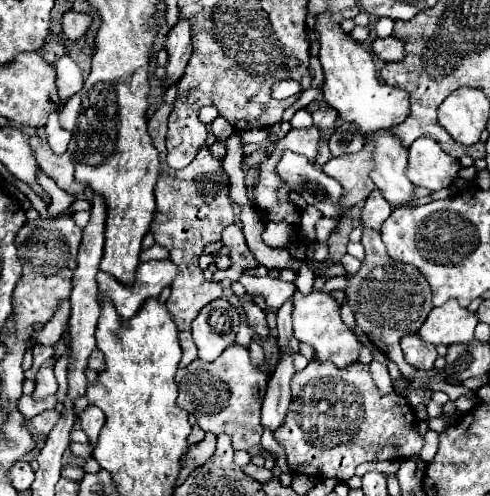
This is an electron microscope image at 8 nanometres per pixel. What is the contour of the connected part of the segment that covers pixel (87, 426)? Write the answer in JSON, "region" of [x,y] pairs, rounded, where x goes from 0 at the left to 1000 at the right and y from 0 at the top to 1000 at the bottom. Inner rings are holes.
{"region":[[[178,817],[173,829],[161,837],[161,845],[165,845],[165,865],[178,873],[186,897],[194,897],[194,889],[202,881],[202,869],[206,869],[206,861],[214,853],[210,829],[202,821],[194,821],[194,817]]]}

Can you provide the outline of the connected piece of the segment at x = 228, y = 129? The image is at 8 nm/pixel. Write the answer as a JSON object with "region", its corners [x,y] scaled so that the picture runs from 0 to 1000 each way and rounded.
{"region":[[[443,236],[443,244],[431,252],[431,264],[435,264],[435,272],[443,276],[443,284],[463,284],[463,280],[476,272],[480,260],[463,248],[463,240]]]}

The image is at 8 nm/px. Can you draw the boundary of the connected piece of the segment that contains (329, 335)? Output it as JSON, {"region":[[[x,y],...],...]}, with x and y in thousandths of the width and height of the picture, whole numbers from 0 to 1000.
{"region":[[[602,587],[598,603],[602,603],[602,623],[598,623],[602,679],[614,692],[631,692],[643,700],[643,708],[647,708],[643,724],[676,728],[688,740],[708,740],[708,736],[724,732],[733,720],[733,708],[737,708],[737,692],[696,647],[692,611],[671,591],[659,591],[659,587],[639,587],[635,595],[618,595],[618,591]]]}

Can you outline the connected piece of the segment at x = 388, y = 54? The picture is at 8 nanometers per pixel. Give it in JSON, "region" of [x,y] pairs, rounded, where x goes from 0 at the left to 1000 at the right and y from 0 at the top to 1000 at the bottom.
{"region":[[[765,79],[761,83],[761,107],[773,123],[818,123],[822,119],[822,87],[810,79]]]}

